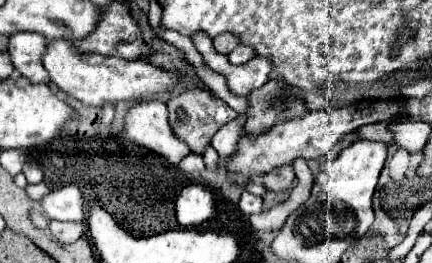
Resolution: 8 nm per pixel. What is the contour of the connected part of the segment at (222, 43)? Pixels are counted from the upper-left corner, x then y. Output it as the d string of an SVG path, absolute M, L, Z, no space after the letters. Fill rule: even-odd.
M221 34L213 40L213 46L217 52L221 54L229 54L235 46L239 46L239 40L235 38L235 34Z

